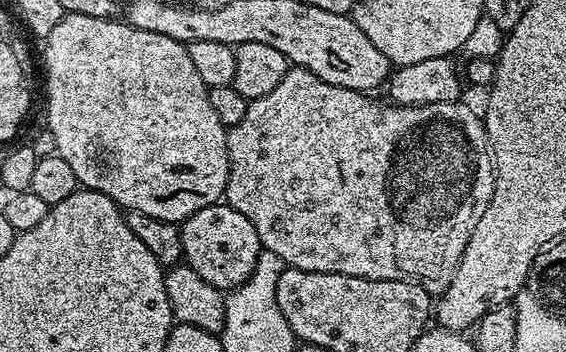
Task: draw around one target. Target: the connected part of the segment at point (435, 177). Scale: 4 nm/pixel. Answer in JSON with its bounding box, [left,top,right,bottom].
[225,68,495,294]

